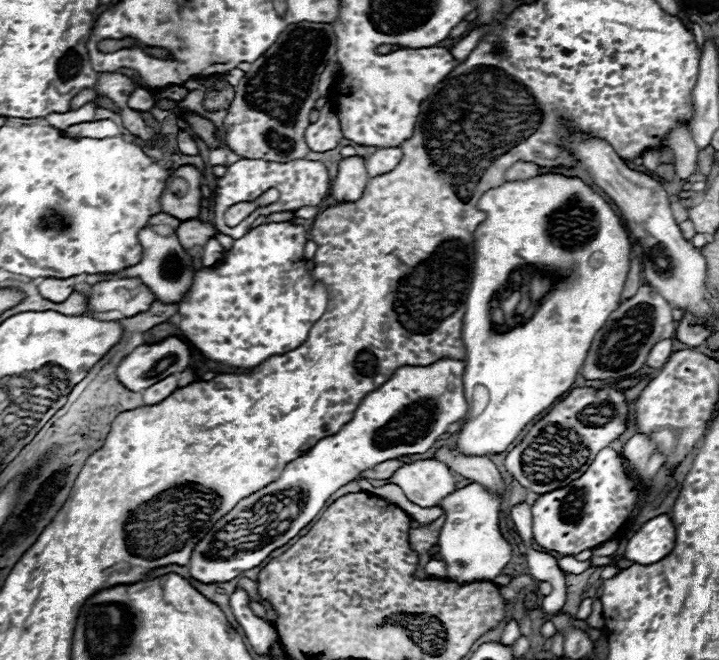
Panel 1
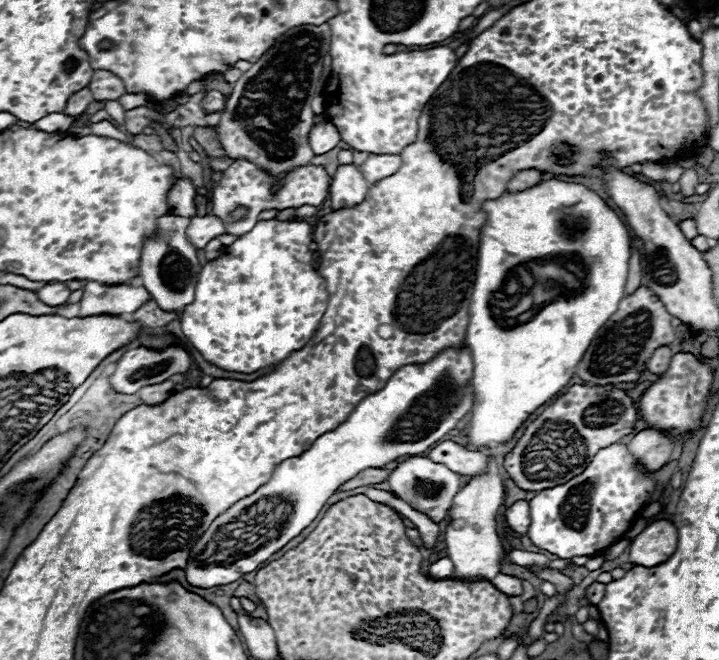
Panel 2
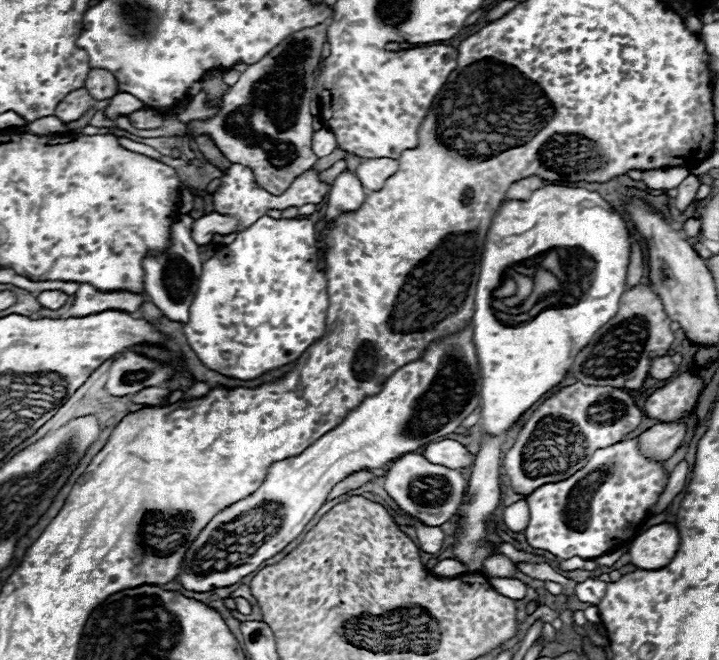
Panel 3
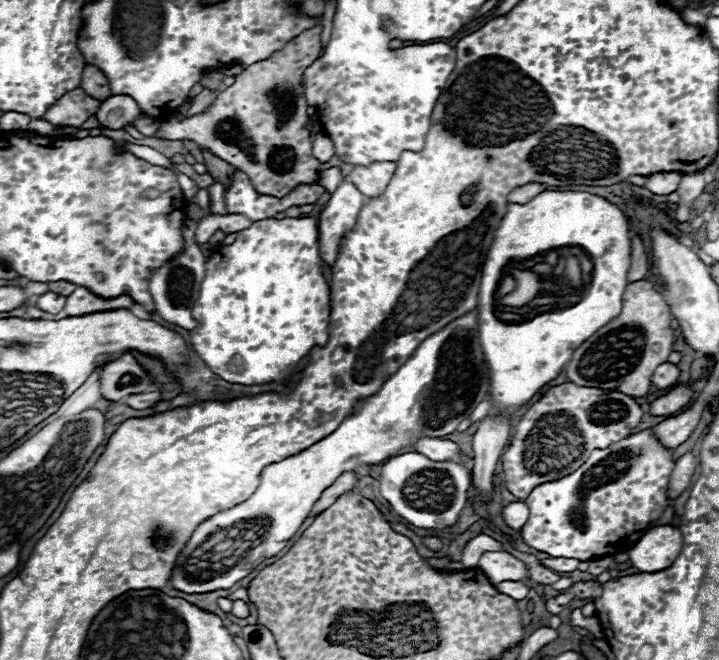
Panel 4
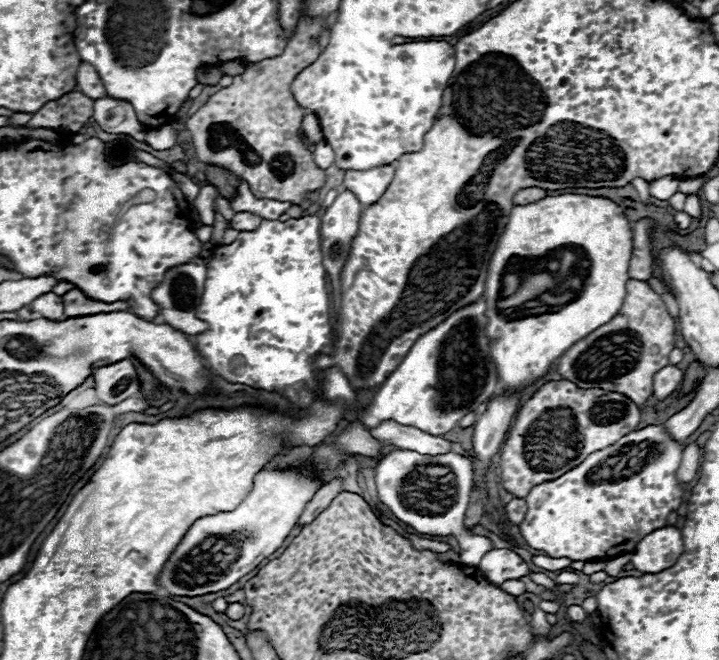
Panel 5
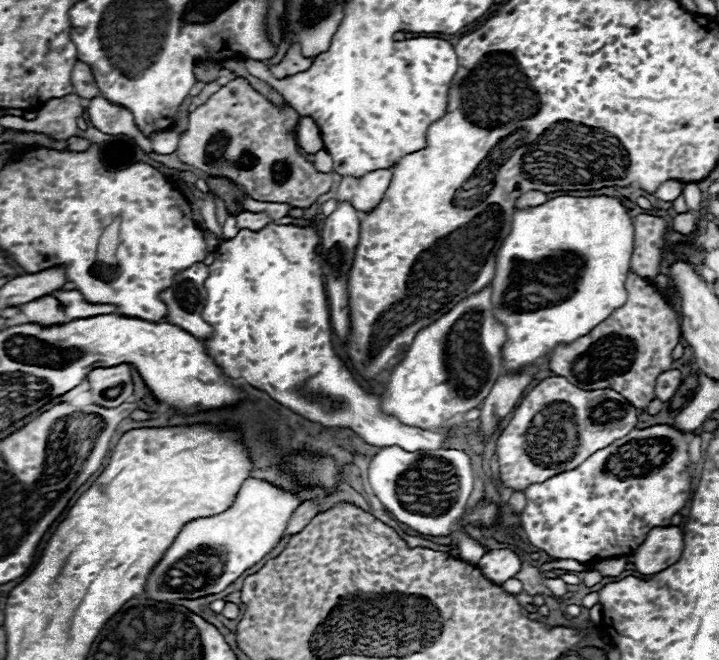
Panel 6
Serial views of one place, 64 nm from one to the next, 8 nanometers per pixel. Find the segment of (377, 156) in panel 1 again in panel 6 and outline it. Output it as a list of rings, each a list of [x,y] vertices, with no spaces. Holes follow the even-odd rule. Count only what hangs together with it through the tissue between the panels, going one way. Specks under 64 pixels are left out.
[[[392,168],[374,170],[374,172],[364,174],[362,178],[348,176],[338,186],[336,202],[350,200],[350,204],[354,204],[358,212],[370,212],[380,204],[390,182],[392,182]]]

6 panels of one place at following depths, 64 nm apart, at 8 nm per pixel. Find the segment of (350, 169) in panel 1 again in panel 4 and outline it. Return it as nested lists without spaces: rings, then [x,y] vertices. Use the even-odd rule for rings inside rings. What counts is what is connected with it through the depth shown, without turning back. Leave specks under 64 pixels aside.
[[[342,180],[328,198],[326,208],[318,218],[320,230],[320,256],[332,264],[338,256],[340,238],[354,226],[354,220],[364,206],[364,196],[350,180]]]

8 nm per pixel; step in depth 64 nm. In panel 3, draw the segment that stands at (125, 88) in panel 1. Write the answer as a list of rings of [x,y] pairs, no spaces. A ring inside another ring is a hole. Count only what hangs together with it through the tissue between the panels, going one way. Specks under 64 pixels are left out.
[[[92,68],[84,86],[94,100],[108,100],[118,94],[118,82],[108,70]]]

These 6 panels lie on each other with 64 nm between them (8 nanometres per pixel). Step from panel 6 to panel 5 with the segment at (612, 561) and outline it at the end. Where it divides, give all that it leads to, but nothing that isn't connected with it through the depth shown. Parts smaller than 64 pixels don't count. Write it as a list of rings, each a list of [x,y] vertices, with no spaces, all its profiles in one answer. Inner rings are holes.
[[[630,554],[610,558],[610,560],[606,560],[606,568],[604,568],[604,572],[606,572],[608,576],[617,577],[618,574],[620,574],[620,570],[624,568],[624,564],[628,564],[628,562],[630,562]]]

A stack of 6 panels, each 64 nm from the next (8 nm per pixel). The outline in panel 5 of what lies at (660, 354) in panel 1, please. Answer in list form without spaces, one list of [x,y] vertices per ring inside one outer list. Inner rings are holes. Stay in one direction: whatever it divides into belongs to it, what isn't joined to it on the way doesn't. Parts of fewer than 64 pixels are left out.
[[[664,366],[662,370],[658,370],[654,374],[654,396],[656,400],[664,400],[666,396],[670,396],[682,382],[684,372],[676,366]]]

